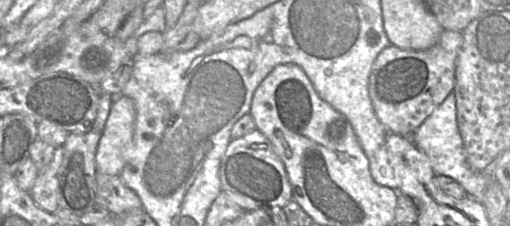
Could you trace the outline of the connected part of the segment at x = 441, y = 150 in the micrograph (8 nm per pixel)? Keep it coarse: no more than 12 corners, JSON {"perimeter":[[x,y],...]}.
{"perimeter":[[453,91],[412,140],[436,175],[482,202],[493,176],[467,162]]}

